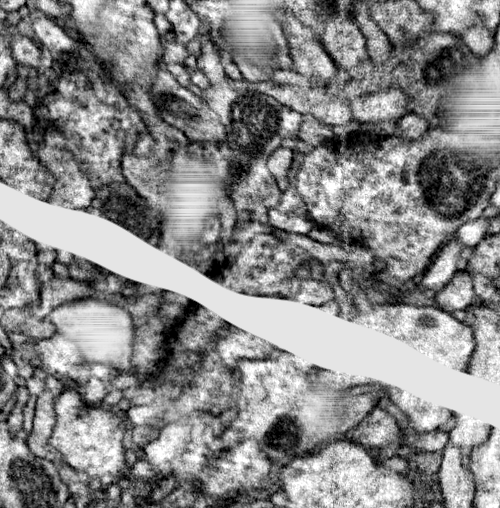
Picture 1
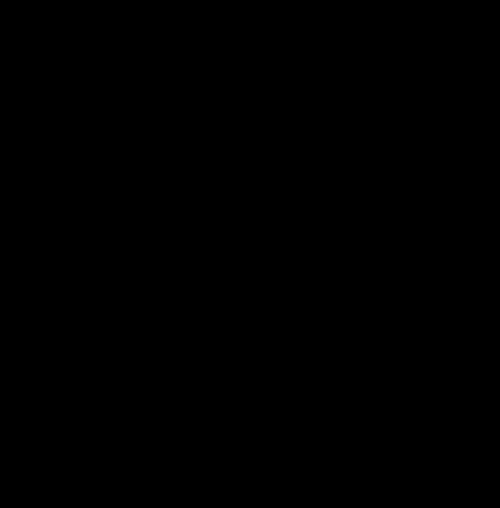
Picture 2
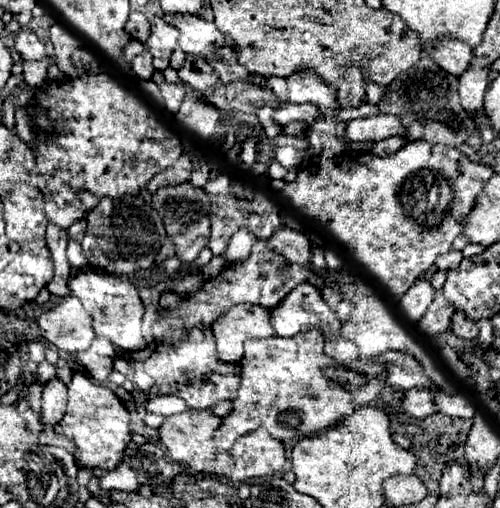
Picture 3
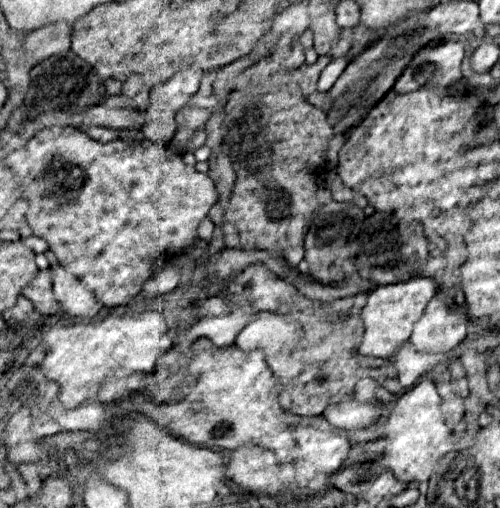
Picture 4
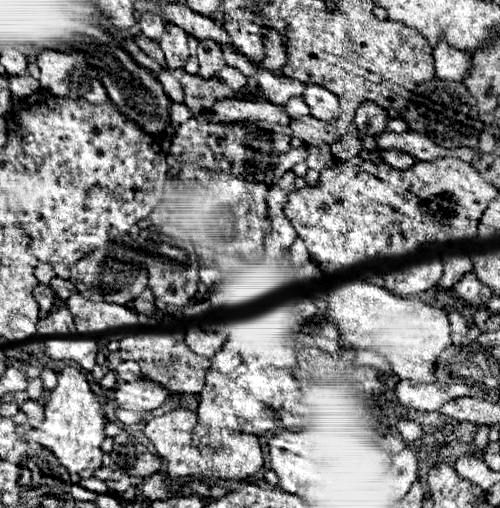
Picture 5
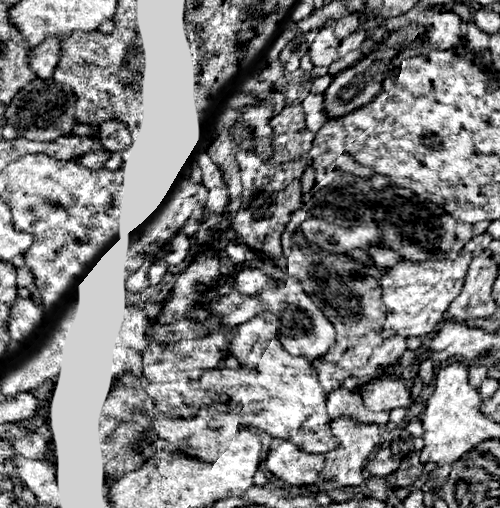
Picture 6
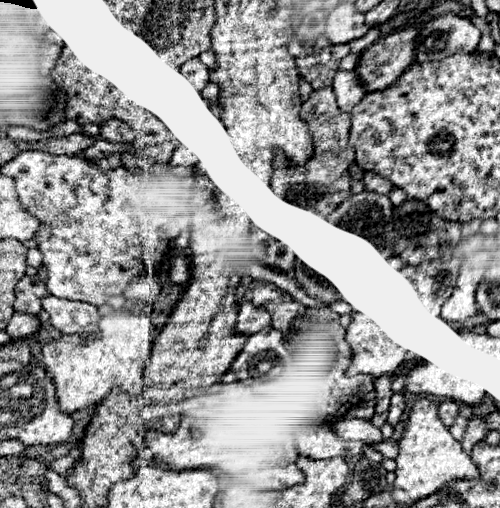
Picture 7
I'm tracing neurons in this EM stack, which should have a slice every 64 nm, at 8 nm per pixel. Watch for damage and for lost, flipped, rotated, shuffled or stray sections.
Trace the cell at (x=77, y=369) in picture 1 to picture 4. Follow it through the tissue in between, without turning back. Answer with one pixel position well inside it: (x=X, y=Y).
(x=440, y=331)

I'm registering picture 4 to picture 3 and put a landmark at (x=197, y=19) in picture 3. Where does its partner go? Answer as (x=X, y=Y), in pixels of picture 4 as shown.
(x=288, y=6)

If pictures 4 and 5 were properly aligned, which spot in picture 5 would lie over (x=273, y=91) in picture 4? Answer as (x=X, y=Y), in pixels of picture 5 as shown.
(x=229, y=104)

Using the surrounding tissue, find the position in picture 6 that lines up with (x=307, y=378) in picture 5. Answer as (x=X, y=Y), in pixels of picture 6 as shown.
(x=183, y=409)

